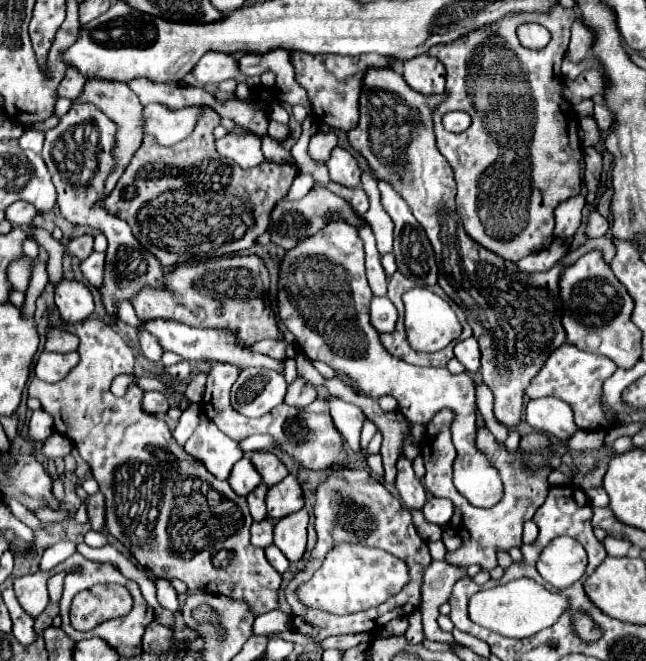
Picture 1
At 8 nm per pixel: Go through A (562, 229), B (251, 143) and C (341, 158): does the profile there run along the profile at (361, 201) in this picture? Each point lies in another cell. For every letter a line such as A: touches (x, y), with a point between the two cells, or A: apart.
A: apart
B: apart
C: touches (344, 185)

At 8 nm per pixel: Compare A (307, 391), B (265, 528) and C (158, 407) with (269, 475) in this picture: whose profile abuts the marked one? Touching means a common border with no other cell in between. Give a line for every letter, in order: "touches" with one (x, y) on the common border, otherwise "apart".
A: apart
B: apart
C: apart

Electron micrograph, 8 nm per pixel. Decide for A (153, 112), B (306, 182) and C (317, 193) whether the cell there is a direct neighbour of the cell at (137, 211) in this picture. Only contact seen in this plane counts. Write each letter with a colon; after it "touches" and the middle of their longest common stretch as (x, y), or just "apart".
A: touches (179, 141)
B: touches (292, 182)
C: touches (273, 207)

